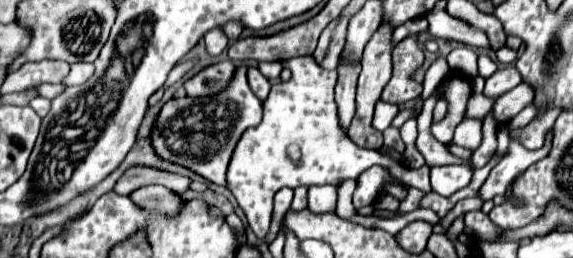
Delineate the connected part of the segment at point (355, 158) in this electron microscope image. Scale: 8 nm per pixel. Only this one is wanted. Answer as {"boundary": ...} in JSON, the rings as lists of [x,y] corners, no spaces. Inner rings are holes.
{"boundary":[[[312,55],[294,57],[282,65],[292,71],[292,79],[272,85],[272,91],[264,101],[264,117],[260,125],[244,131],[236,143],[226,173],[228,189],[242,207],[248,219],[248,227],[260,241],[264,241],[270,231],[272,197],[280,187],[298,187],[312,183],[340,187],[342,181],[360,177],[360,173],[372,165],[382,165],[388,167],[392,175],[400,175],[408,187],[418,187],[430,193],[430,169],[426,165],[420,169],[404,171],[402,163],[380,155],[380,151],[358,147],[342,131],[334,103],[336,71],[324,71],[316,65]]]}

